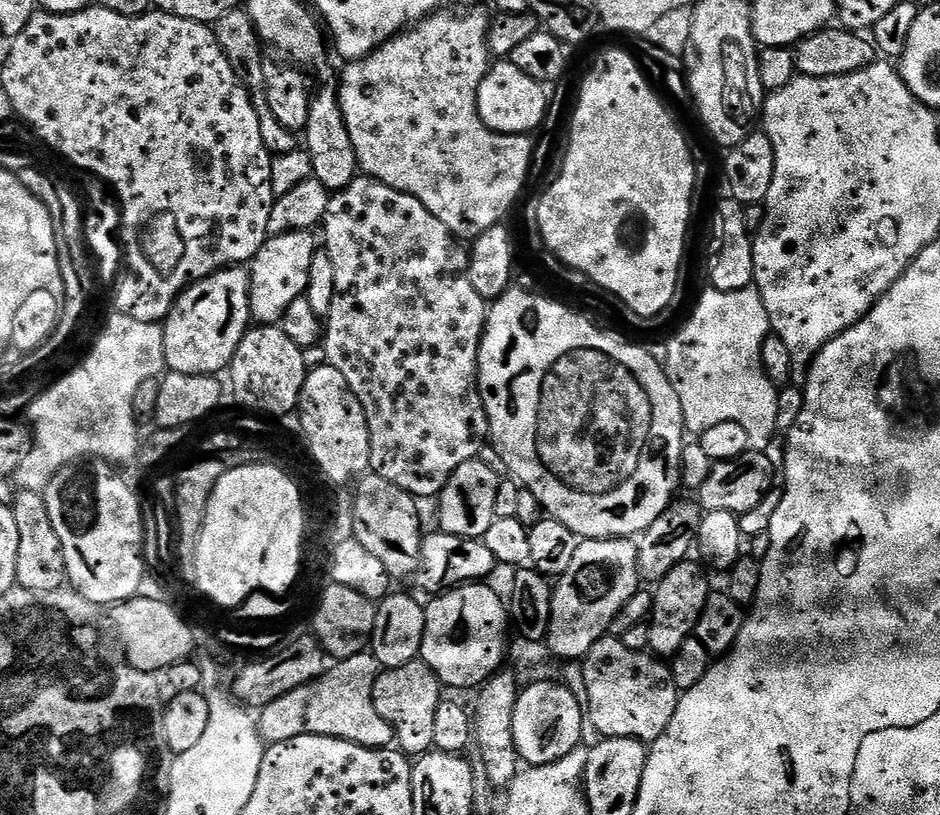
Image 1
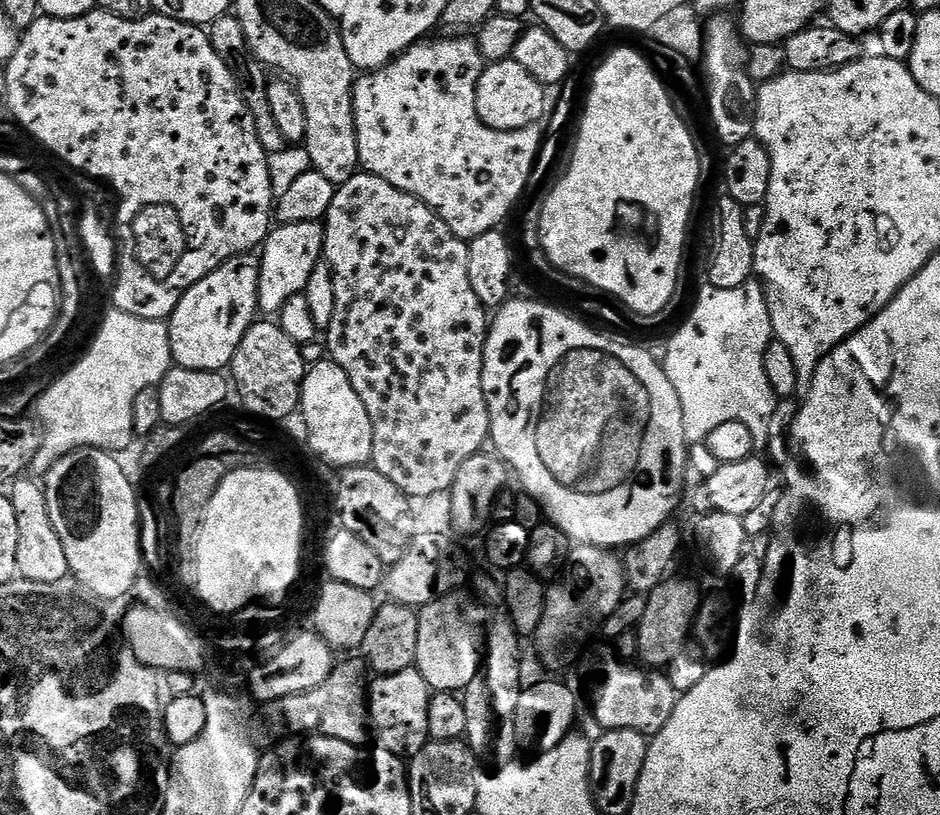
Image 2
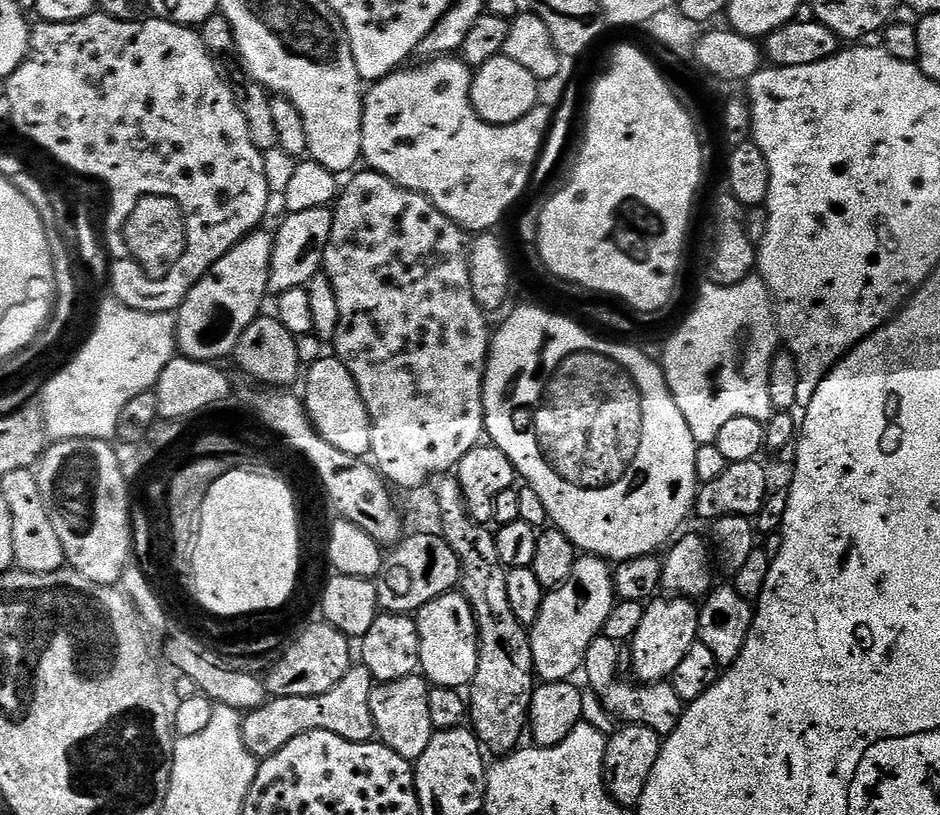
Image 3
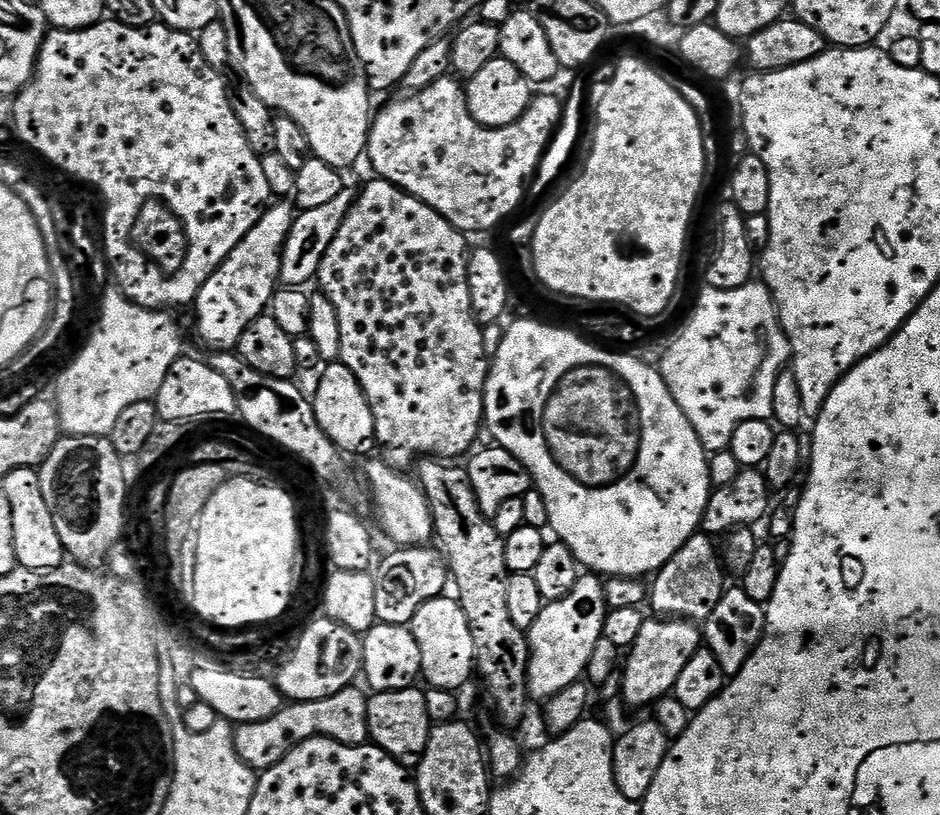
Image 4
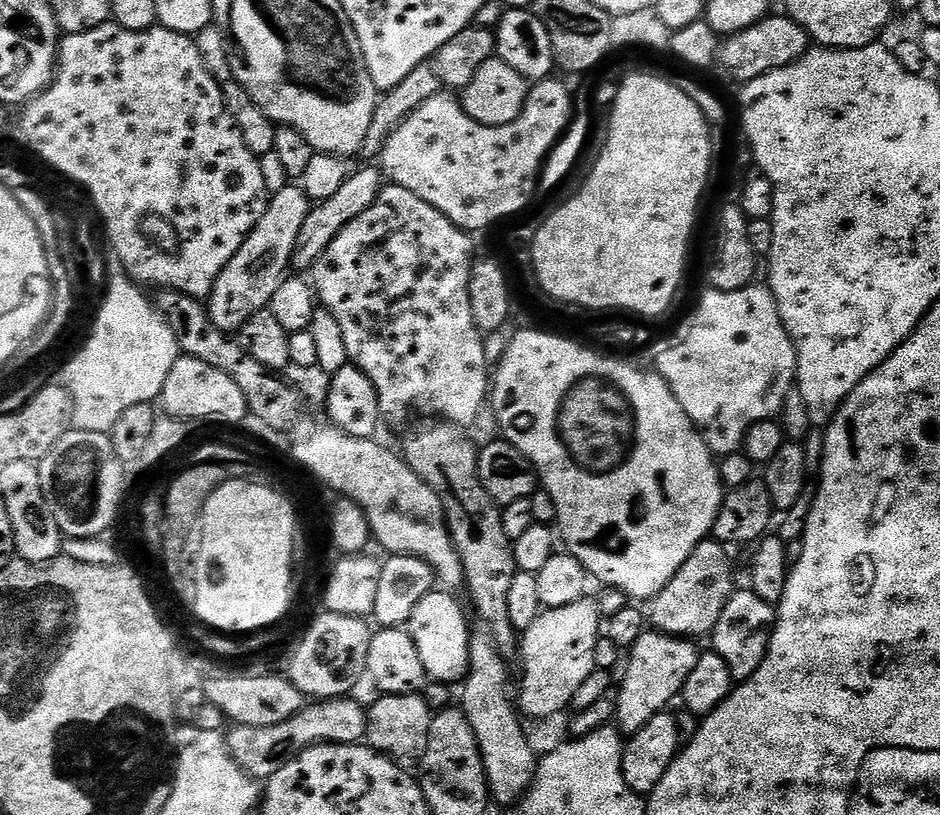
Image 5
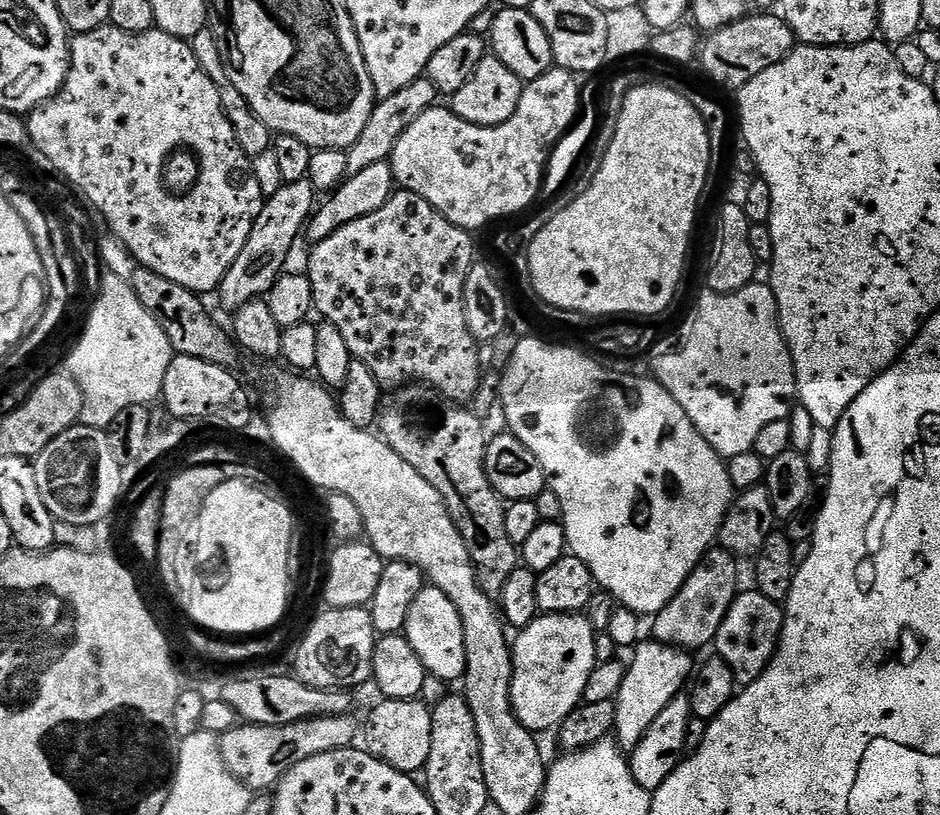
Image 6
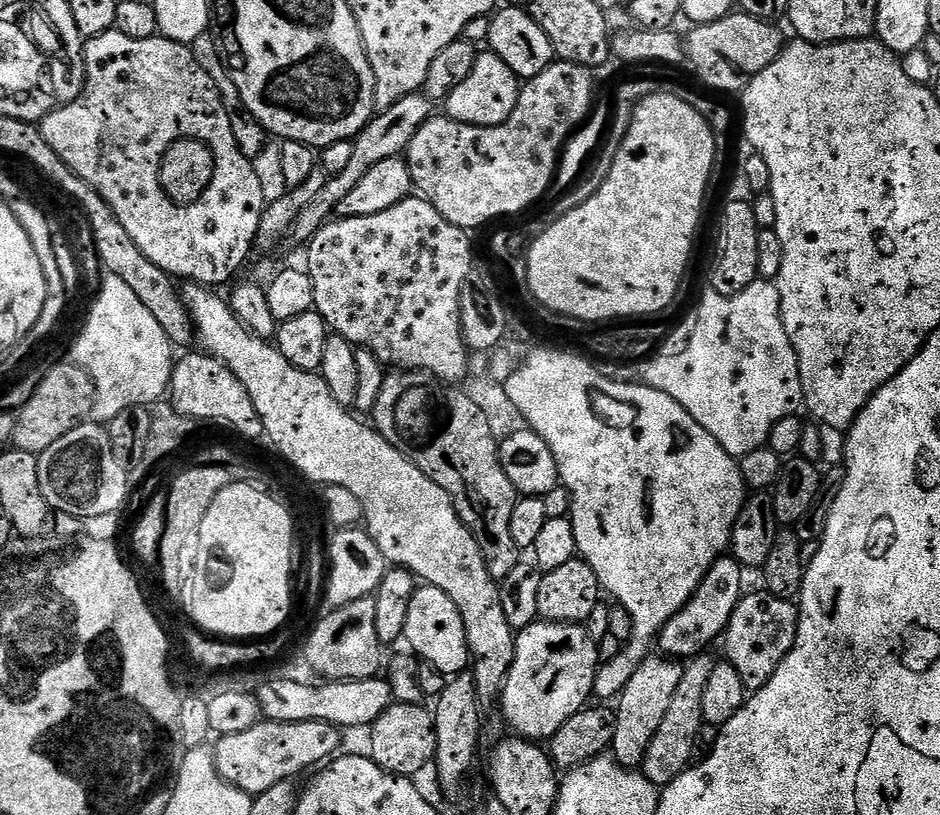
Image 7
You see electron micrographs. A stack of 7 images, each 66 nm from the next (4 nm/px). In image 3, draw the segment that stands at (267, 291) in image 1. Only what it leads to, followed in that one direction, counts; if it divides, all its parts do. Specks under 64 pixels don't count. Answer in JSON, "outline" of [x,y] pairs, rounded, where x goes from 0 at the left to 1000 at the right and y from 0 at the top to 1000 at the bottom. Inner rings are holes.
{"outline":[[[352,254],[307,260],[302,265],[298,281],[291,285],[290,317],[287,319],[285,357],[297,361],[304,356],[324,352],[334,340],[341,337],[347,302],[353,286]]]}

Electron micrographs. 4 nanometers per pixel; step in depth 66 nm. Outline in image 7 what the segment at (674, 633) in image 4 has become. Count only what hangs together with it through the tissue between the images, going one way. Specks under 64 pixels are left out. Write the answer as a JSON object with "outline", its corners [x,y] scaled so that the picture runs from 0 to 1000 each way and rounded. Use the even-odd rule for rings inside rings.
{"outline":[[[686,807],[679,822],[674,822],[670,837],[666,837],[653,869],[655,894],[649,923],[655,936],[673,945],[684,939],[689,917],[694,914],[698,897],[702,894],[704,881],[709,881],[709,871],[713,871],[713,861],[717,861],[717,847],[721,847],[721,837],[726,837],[728,826],[728,820],[714,807],[694,809]]]}

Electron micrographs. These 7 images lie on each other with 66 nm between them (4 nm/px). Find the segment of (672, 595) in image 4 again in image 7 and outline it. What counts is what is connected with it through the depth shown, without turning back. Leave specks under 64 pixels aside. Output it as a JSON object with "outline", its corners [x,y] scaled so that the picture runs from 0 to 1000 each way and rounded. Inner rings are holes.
{"outline":[[[771,680],[757,693],[757,698],[745,717],[745,723],[726,744],[726,748],[711,761],[711,769],[702,774],[700,795],[707,806],[720,812],[731,812],[753,798],[753,793],[765,787],[774,769],[777,758],[785,744],[791,721],[788,692]]]}

